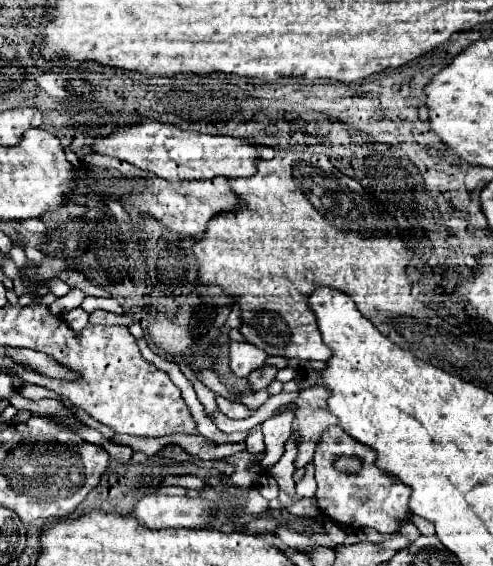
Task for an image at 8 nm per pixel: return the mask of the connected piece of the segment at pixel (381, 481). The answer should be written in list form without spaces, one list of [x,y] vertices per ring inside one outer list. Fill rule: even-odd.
[[[337,424],[327,428],[323,432],[323,436],[317,440],[317,450],[315,450],[315,458],[313,458],[313,466],[315,466],[315,480],[317,480],[317,506],[323,514],[327,514],[331,520],[339,522],[345,528],[373,528],[377,532],[383,534],[393,534],[399,530],[399,526],[403,522],[409,522],[409,494],[411,488],[407,488],[405,484],[401,484],[399,480],[385,476],[383,470],[379,470],[375,466],[375,452],[373,448],[367,448],[363,444],[359,444],[357,440],[351,440],[351,436],[347,436],[347,432],[343,432],[343,428],[339,428]],[[337,456],[357,456],[361,460],[361,470],[355,474],[349,472],[341,472],[333,466]],[[357,490],[365,490],[369,492],[367,502],[357,502],[355,500],[355,492]]]

